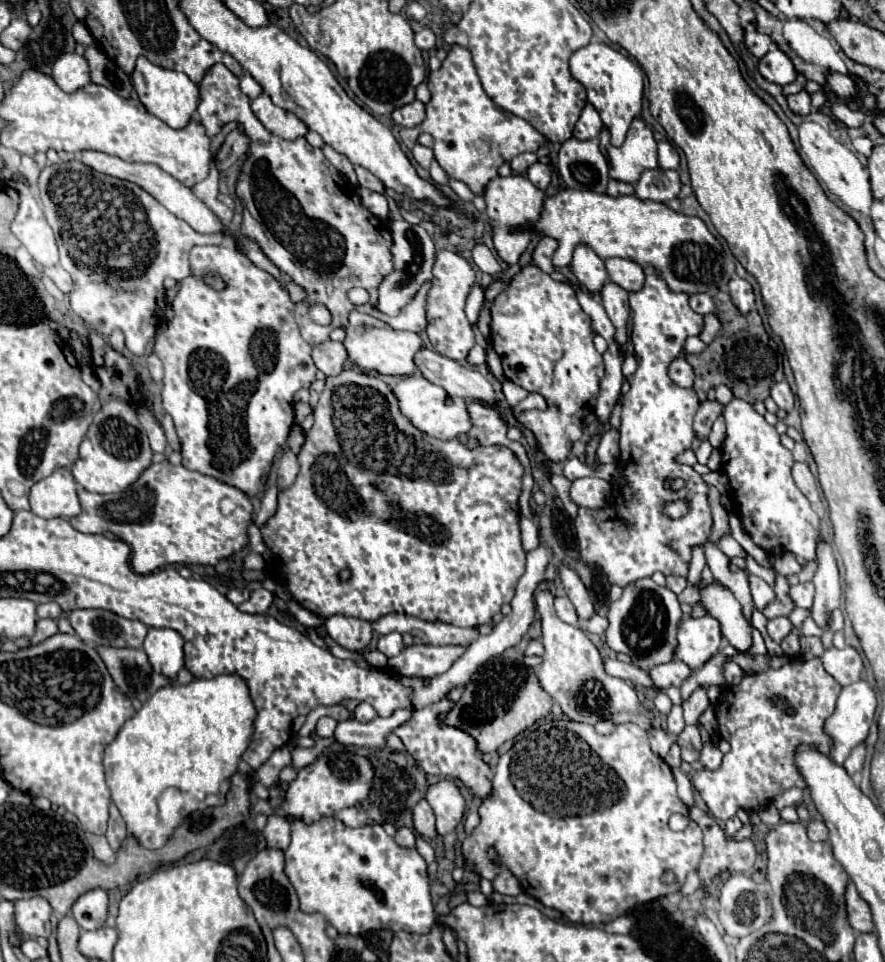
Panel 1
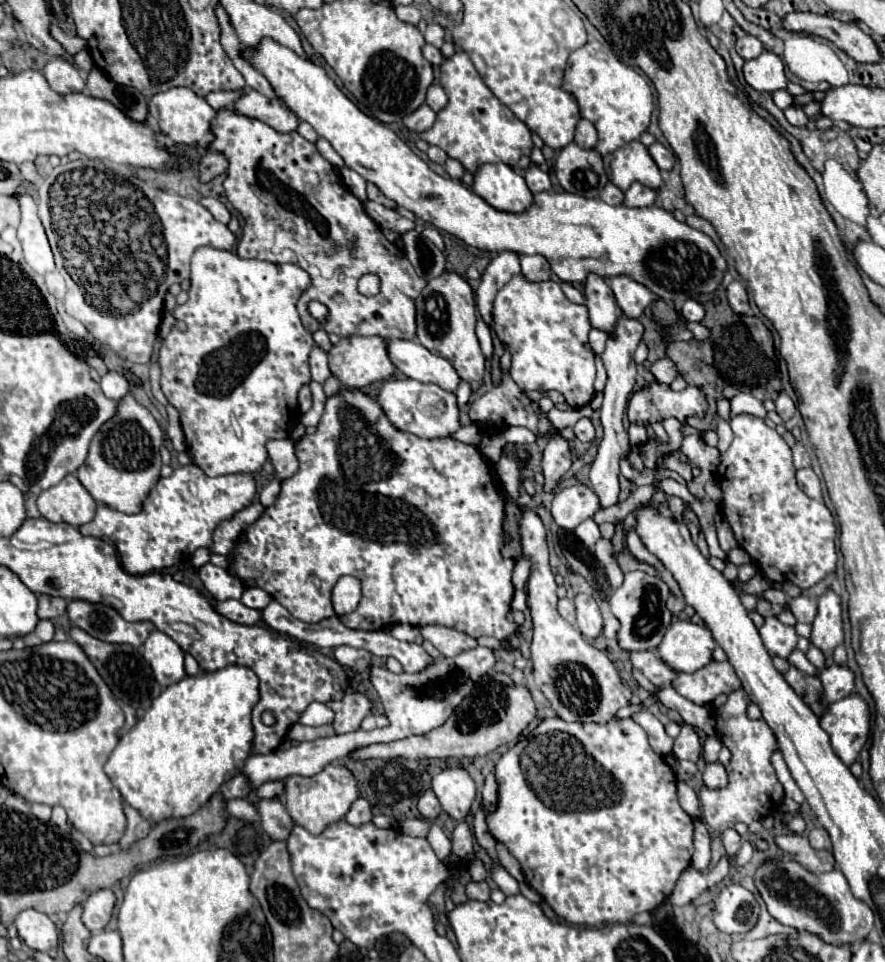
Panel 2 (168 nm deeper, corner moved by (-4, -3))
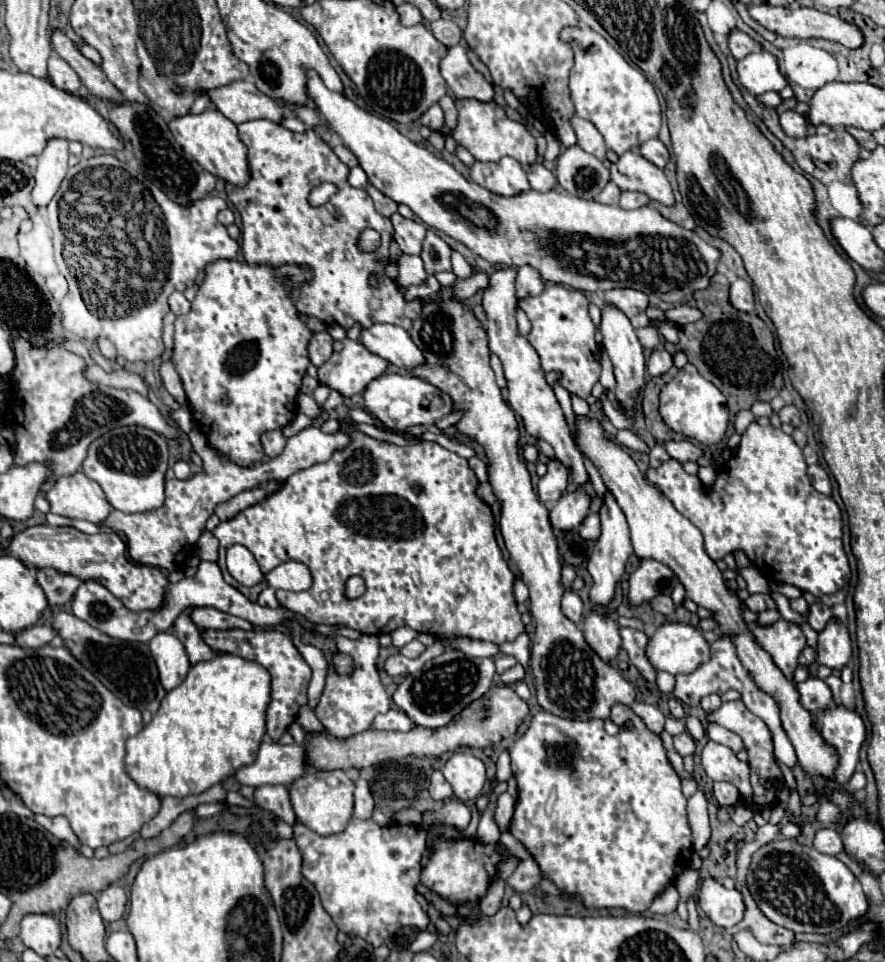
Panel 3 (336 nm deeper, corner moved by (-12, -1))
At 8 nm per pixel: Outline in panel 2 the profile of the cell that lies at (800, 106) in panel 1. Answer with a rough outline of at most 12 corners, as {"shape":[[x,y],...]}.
{"shape":[[790,105],[784,115],[794,127],[804,127],[808,117],[800,105]]}

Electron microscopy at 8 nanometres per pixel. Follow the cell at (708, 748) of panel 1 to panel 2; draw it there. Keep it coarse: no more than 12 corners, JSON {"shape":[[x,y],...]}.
{"shape":[[708,763],[704,785],[722,789],[728,783],[726,769],[720,763]]}

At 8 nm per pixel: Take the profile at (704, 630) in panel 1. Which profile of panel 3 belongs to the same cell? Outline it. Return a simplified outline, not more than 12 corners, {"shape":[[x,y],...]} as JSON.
{"shape":[[662,623],[648,643],[658,671],[692,673],[710,661],[702,631]]}

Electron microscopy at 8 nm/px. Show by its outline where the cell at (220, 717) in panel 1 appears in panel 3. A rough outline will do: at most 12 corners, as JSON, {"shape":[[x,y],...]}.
{"shape":[[236,655],[190,667],[126,741],[158,797],[252,765],[270,673]]}

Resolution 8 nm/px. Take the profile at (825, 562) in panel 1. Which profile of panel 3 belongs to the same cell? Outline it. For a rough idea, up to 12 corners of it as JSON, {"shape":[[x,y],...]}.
{"shape":[[832,617],[818,637],[818,663],[842,669],[850,661],[846,625]]}

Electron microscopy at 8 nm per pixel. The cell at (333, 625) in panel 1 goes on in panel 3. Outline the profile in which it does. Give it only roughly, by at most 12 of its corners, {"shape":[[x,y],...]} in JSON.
{"shape":[[338,637],[354,673],[328,681],[316,717],[334,737],[370,729],[390,709],[378,637]]}

